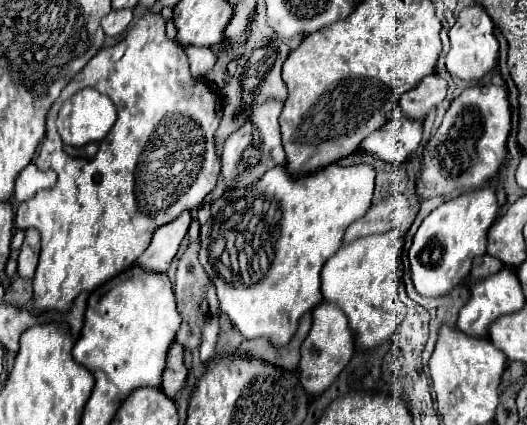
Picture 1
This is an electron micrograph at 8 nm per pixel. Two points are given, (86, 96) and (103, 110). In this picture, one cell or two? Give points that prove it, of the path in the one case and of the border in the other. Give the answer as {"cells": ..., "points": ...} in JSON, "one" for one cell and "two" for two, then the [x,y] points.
{"cells":"one","points":[[91,108]]}

